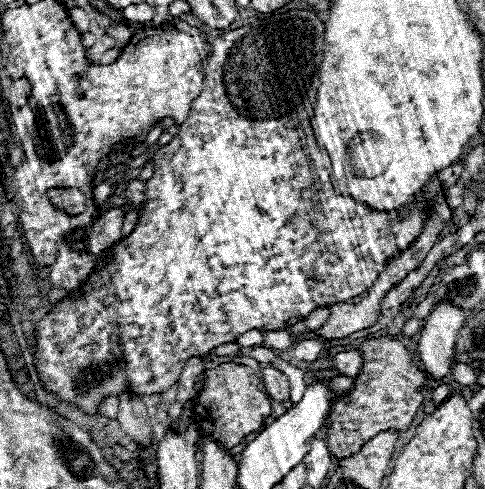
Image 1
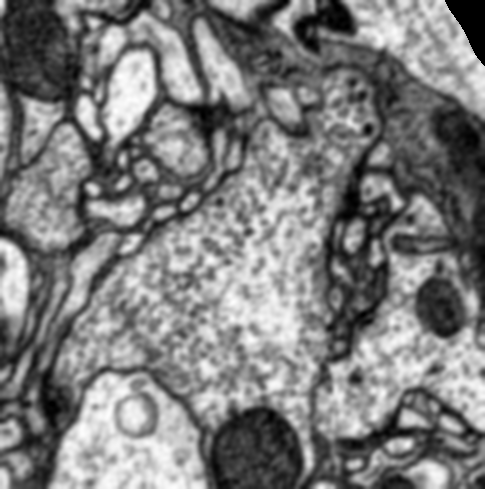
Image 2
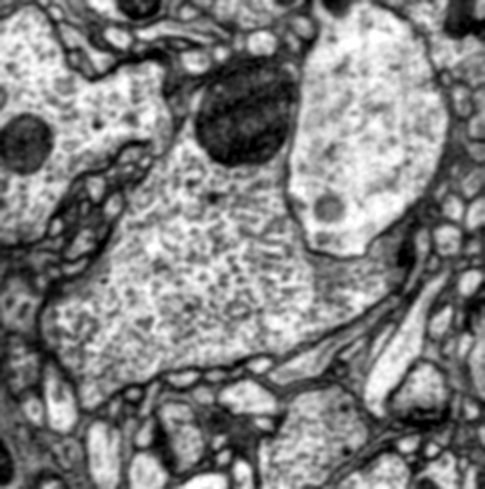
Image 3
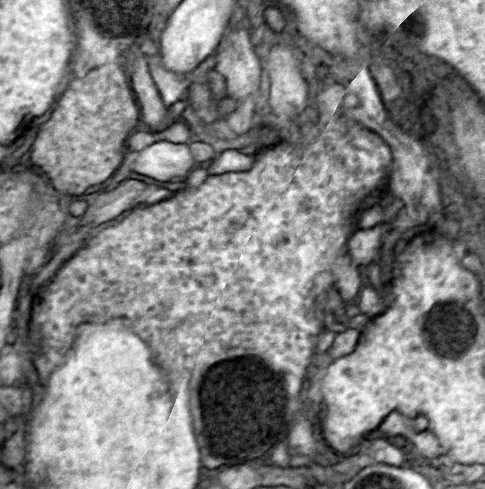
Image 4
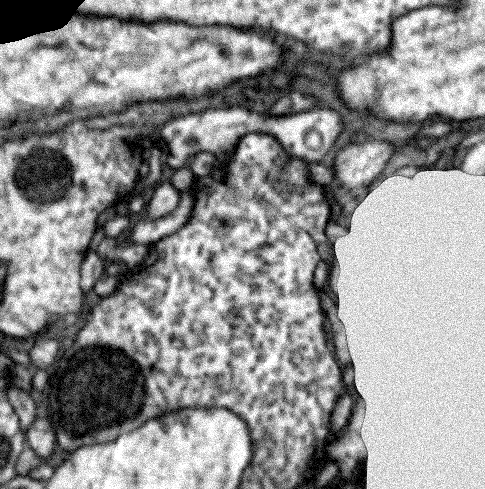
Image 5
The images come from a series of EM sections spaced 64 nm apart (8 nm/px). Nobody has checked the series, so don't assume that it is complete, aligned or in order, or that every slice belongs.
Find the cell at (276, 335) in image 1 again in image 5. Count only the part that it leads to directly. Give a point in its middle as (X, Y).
(321, 273)

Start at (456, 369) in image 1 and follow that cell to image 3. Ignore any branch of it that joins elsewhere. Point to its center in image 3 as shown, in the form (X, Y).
(414, 444)

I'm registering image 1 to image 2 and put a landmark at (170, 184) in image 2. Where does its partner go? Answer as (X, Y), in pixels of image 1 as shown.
(260, 362)

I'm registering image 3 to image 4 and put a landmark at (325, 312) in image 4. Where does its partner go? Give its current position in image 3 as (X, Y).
(143, 187)

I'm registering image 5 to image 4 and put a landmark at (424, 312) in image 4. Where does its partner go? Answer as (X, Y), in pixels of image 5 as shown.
(73, 184)

